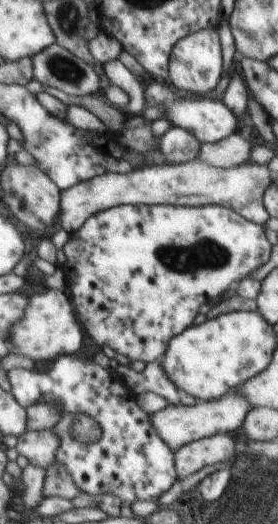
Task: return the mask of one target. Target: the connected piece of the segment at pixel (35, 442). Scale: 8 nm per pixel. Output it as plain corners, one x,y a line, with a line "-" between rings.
52,428
41,431
27,430
18,437
16,449
18,455
23,455
28,459
29,464
45,468
47,471
49,465
56,459
59,446
59,436

